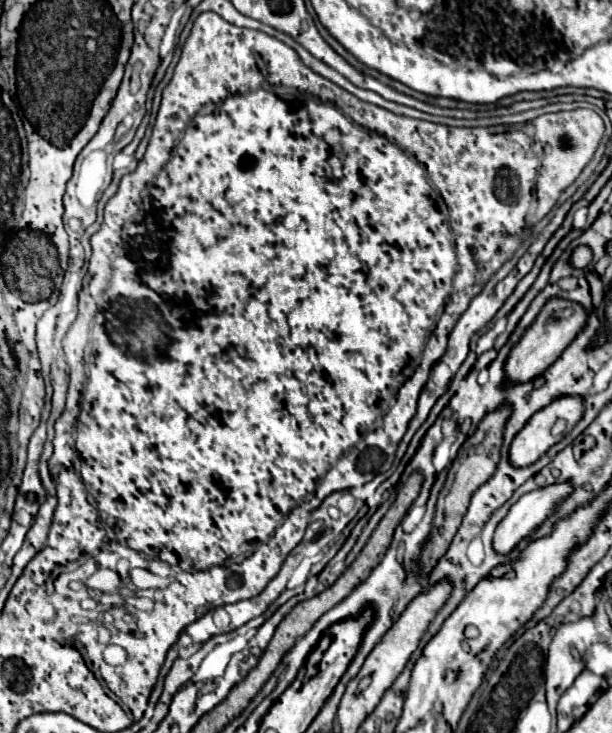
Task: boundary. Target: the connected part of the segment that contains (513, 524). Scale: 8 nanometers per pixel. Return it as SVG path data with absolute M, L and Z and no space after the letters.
M559 482L557 486L545 486L521 496L499 522L493 536L493 550L497 554L509 554L523 538L533 534L553 510L557 510L557 502L567 498L569 490L573 490L571 482Z

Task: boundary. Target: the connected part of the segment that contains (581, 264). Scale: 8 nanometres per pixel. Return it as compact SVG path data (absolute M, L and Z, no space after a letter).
M577 246L577 248L573 250L573 254L571 254L571 268L583 270L585 266L589 266L591 258L593 258L591 248L587 248L587 246Z

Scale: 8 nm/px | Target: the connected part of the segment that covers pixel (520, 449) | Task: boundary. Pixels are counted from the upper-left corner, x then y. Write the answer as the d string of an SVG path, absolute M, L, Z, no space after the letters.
M577 396L557 398L555 402L551 402L549 406L545 406L537 414L533 414L531 420L525 424L525 428L511 442L511 448L509 448L511 466L525 468L525 466L531 466L533 462L537 462L553 444L557 444L565 434L569 434L573 430L573 426L579 422L581 414L583 414L583 404L581 404L581 398L577 398Z

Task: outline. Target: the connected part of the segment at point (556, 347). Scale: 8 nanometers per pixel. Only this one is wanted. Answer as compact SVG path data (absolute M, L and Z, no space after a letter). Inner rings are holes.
M551 298L543 310L539 312L539 316L535 318L535 322L525 330L523 338L513 346L513 350L509 352L507 360L505 360L505 384L507 386L515 386L515 384L525 384L529 382L529 378L537 378L537 374L541 374L541 370L547 370L555 360L557 354L561 354L561 350L565 350L565 346L577 336L577 332L585 326L587 320L587 312L583 306L579 306L577 302L563 300L563 298ZM569 308L571 314L567 318L557 318L553 324L549 324L549 316L555 314L557 310Z

